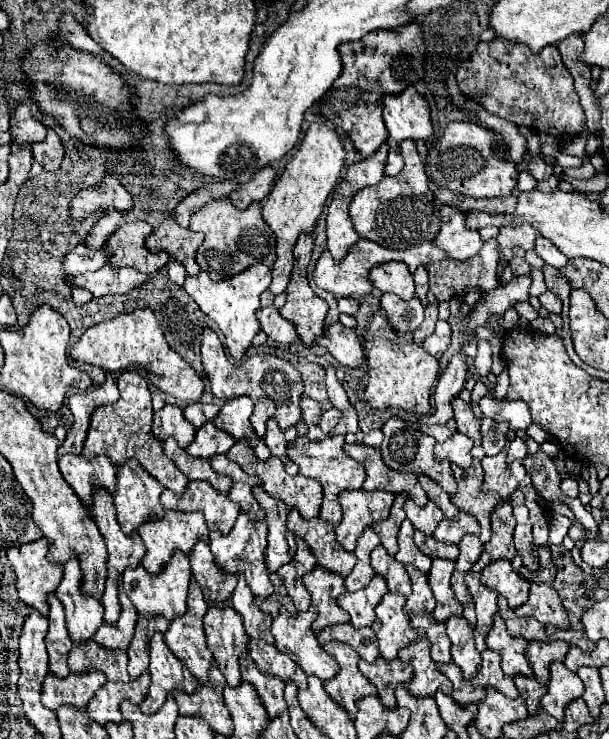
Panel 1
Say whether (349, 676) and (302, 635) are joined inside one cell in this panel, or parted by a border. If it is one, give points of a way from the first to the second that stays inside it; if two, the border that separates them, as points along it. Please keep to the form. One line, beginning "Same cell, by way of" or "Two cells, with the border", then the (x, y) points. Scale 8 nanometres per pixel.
Two cells, with the border (323, 682), (333, 679), (339, 671), (338, 662), (336, 659), (331, 658), (324, 648)

